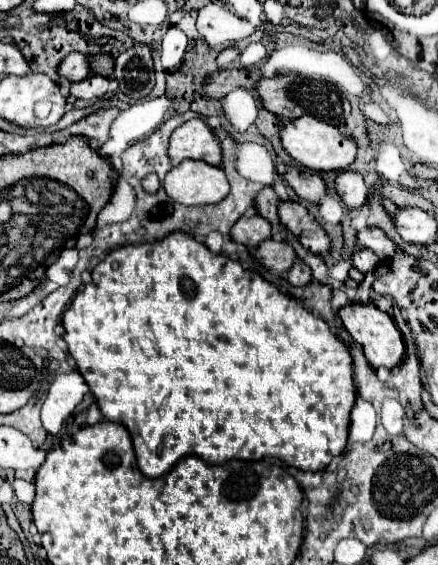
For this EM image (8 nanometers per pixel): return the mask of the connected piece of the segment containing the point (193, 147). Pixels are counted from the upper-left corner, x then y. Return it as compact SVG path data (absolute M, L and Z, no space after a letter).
M191 119L173 131L169 157L173 167L185 159L201 159L209 165L221 165L223 147L203 119Z

